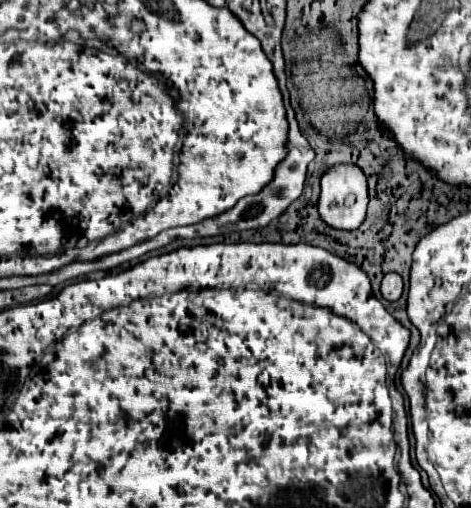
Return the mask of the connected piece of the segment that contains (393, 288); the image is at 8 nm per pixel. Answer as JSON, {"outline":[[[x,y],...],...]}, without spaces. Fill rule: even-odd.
{"outline":[[[387,273],[381,281],[381,295],[383,299],[389,299],[389,301],[397,301],[403,293],[403,279],[401,275],[397,273]]]}

